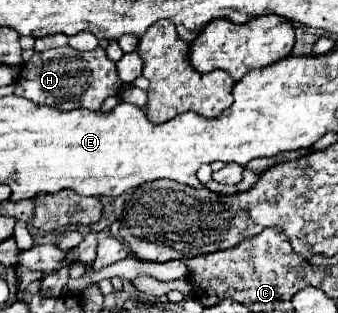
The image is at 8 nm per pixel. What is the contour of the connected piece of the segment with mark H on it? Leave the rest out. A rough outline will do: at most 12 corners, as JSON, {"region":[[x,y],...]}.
{"region":[[50,48],[20,68],[16,96],[100,110],[122,80],[104,48]]}

